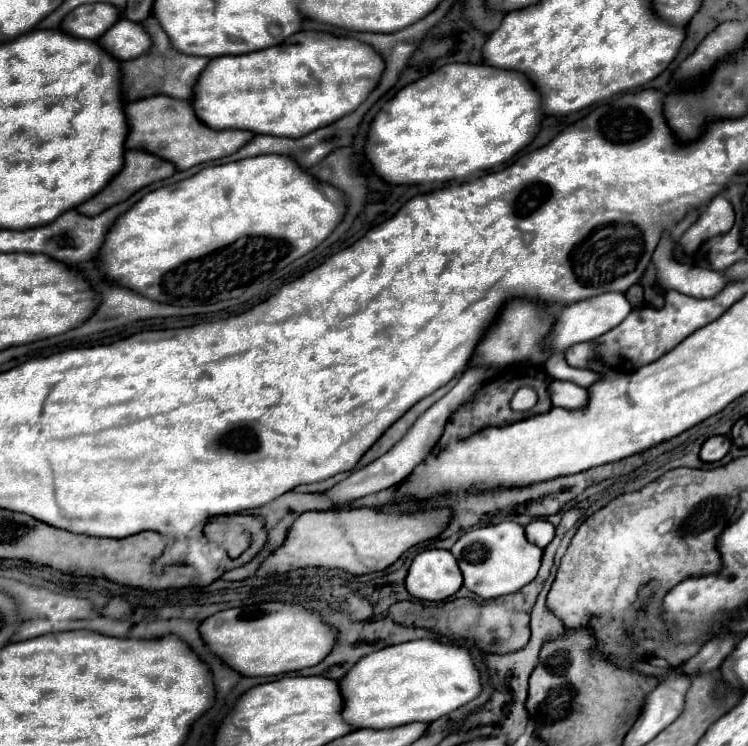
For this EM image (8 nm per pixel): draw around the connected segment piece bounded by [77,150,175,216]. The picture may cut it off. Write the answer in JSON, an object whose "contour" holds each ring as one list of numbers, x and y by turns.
{"contour":[[127,150,121,172,103,188,101,194,83,202,77,208,77,212,85,214,85,216,97,216,103,210,127,200,139,188,149,186,157,180,165,180,173,172,175,172,175,166,167,160,161,160,161,158,141,152,141,150]]}

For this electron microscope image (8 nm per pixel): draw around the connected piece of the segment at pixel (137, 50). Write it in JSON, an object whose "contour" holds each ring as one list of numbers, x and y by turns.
{"contour":[[119,20,117,24,113,24,113,28,109,28,109,32,105,32,105,36,101,36,97,40,101,44,101,48,105,48,115,60,129,60,129,58,137,58,143,52,149,50,151,40,145,34,145,30,131,22,131,20]]}

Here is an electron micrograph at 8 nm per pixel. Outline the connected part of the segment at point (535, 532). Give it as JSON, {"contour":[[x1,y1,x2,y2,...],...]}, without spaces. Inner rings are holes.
{"contour":[[533,520,525,526,525,536,529,542,537,544,539,548,545,548,555,536,555,526,547,520]]}

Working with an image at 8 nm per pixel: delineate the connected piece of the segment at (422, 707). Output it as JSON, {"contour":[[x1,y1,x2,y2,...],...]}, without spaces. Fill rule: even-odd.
{"contour":[[411,640,387,646,363,656,341,680,345,696,345,720,353,728,395,728,409,722,433,722,481,692,479,672,465,646,439,644,435,640]]}

